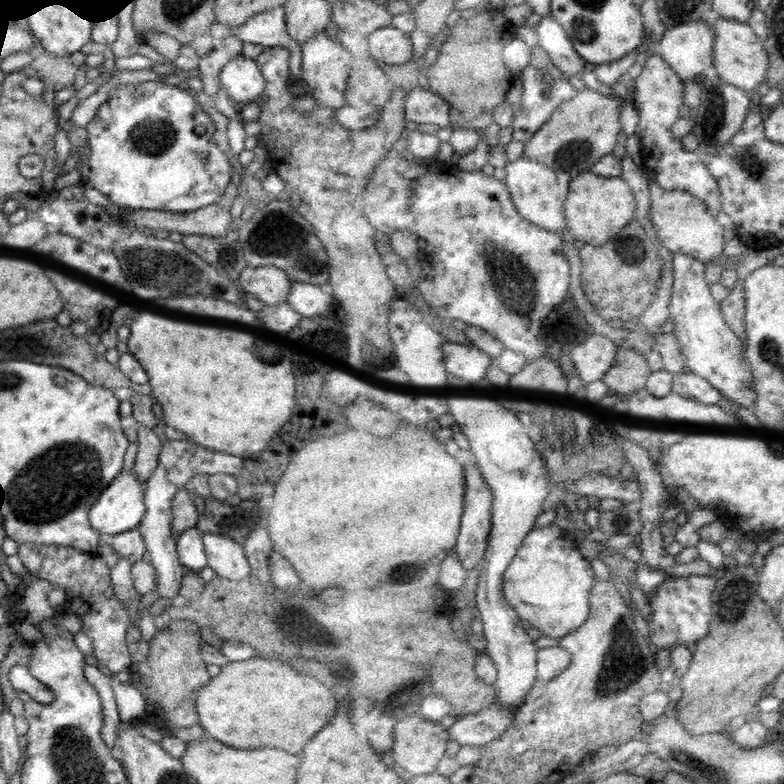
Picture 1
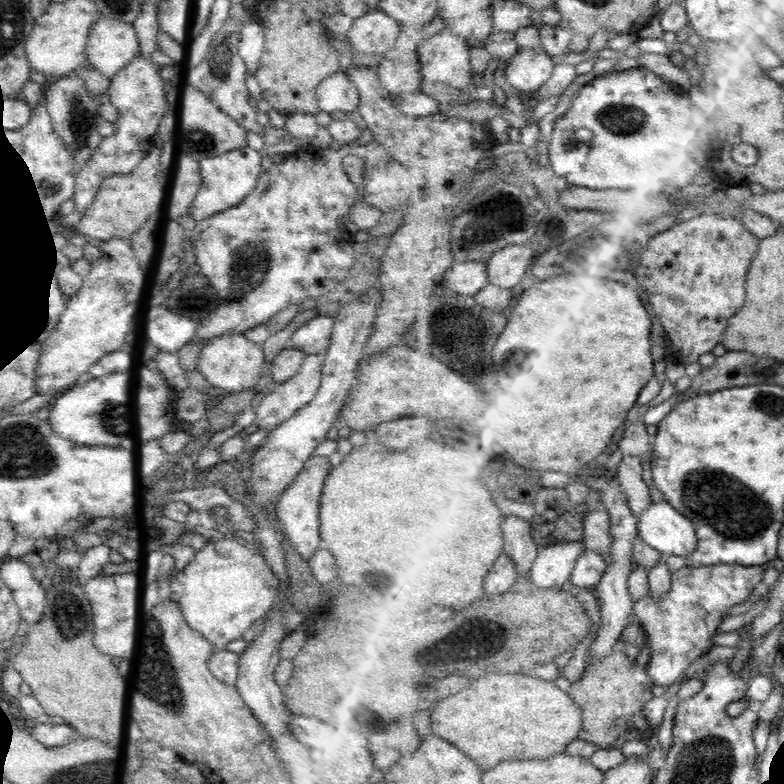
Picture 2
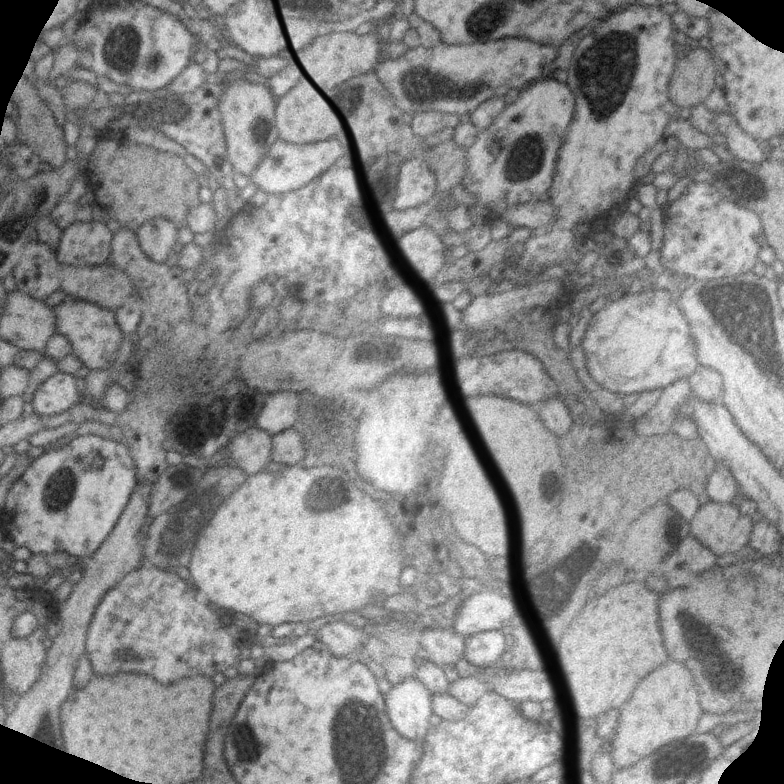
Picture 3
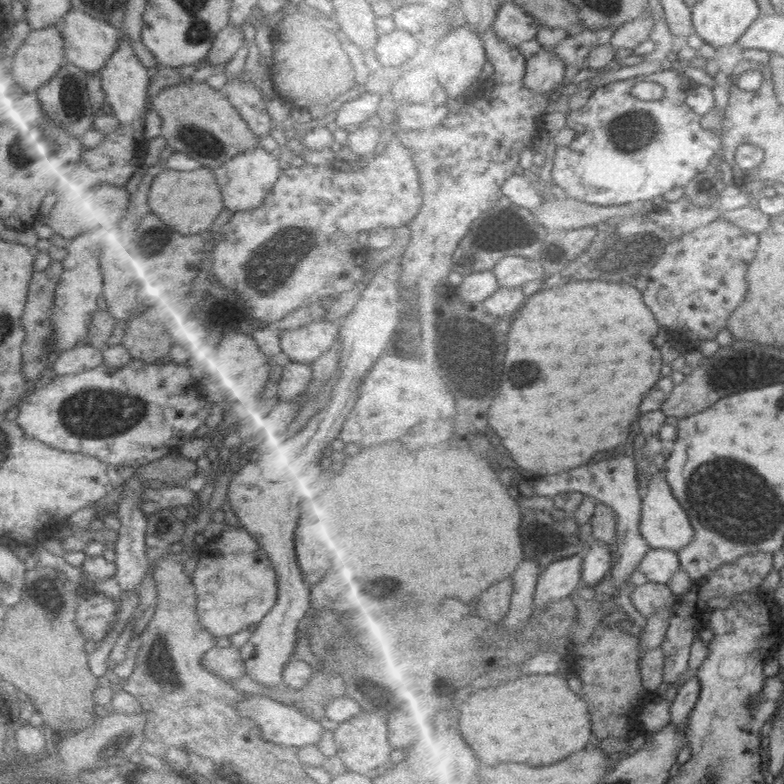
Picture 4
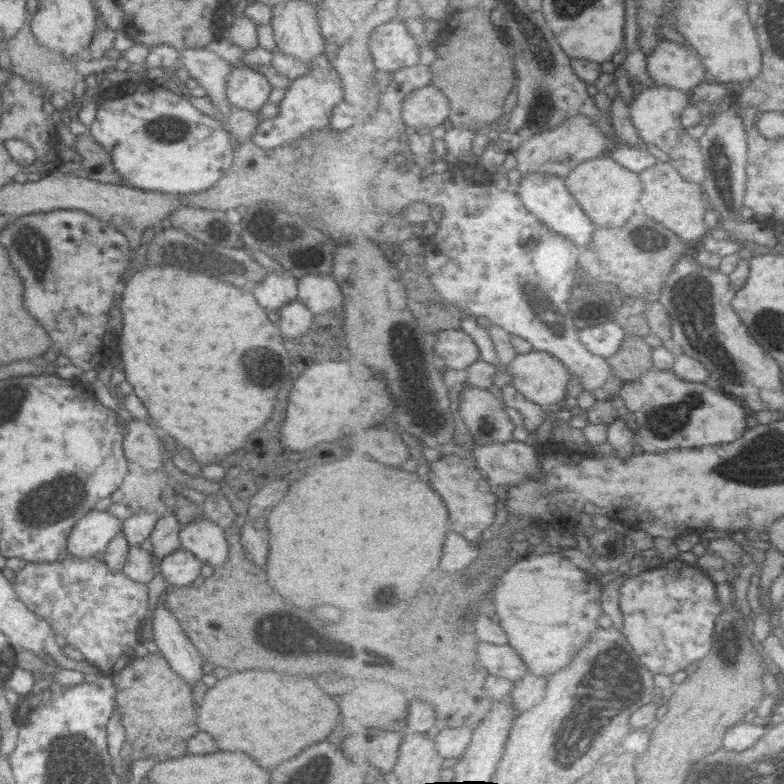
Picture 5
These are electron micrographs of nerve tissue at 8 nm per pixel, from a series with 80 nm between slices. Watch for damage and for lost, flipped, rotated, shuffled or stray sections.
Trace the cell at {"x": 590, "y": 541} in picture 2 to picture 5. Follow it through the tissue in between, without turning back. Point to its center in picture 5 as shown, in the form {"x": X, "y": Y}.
{"x": 164, "y": 538}

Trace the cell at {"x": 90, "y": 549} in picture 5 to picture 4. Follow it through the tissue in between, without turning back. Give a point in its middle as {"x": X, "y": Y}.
{"x": 665, "y": 525}

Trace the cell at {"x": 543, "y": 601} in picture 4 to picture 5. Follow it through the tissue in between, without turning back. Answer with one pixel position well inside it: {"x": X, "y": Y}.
{"x": 207, "y": 542}

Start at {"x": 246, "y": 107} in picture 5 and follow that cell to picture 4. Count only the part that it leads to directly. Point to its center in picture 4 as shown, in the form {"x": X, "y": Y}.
{"x": 545, "y": 72}

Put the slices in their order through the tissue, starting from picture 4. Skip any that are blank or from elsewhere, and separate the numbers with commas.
4, 1, 2, 3, 5

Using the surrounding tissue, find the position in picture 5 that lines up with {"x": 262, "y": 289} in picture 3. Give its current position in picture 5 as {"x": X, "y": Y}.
{"x": 418, "y": 218}

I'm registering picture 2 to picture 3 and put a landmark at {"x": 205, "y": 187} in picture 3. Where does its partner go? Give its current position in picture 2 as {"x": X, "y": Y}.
{"x": 274, "y": 118}

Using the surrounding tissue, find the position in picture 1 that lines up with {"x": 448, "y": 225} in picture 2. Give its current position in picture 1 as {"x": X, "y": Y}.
{"x": 327, "y": 245}

